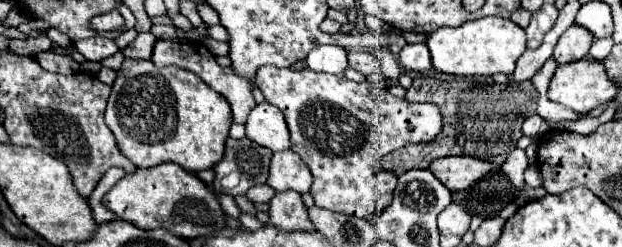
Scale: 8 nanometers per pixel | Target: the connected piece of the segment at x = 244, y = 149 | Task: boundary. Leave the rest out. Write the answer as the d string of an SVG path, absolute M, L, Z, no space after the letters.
M227 138L225 140L225 156L223 160L215 166L215 180L213 188L221 190L219 180L231 172L237 170L241 174L241 182L237 188L227 190L227 194L245 194L251 186L263 184L269 176L269 160L271 160L271 150L263 148L249 138Z

